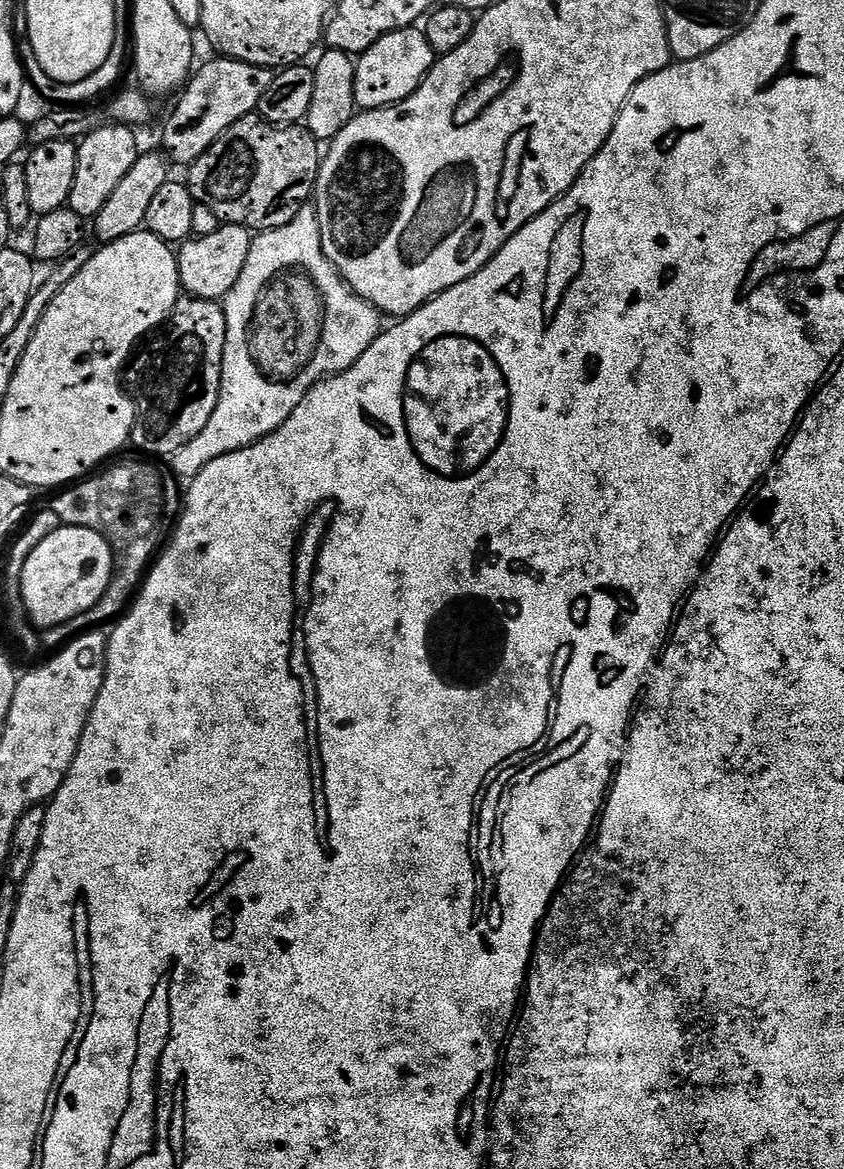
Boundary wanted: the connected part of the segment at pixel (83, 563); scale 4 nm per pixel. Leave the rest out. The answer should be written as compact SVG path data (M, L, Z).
M67 526L54 529L50 538L35 546L22 569L20 604L29 621L37 629L47 630L86 614L112 581L112 561L112 548L102 534Z

